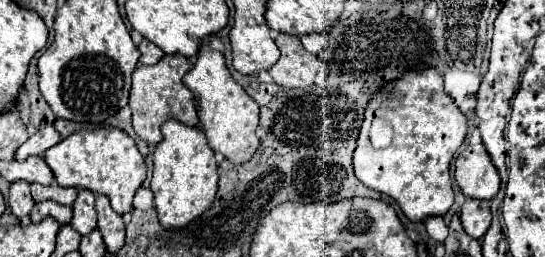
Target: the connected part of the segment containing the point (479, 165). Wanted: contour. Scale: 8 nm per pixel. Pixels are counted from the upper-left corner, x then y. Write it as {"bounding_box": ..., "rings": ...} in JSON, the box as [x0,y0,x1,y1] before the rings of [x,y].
{"bounding_box":[454,144,500,200],"rings":[[[484,144],[466,146],[456,158],[454,166],[456,166],[454,178],[466,196],[484,200],[496,196],[500,188],[500,178],[494,164],[490,162]]]}

